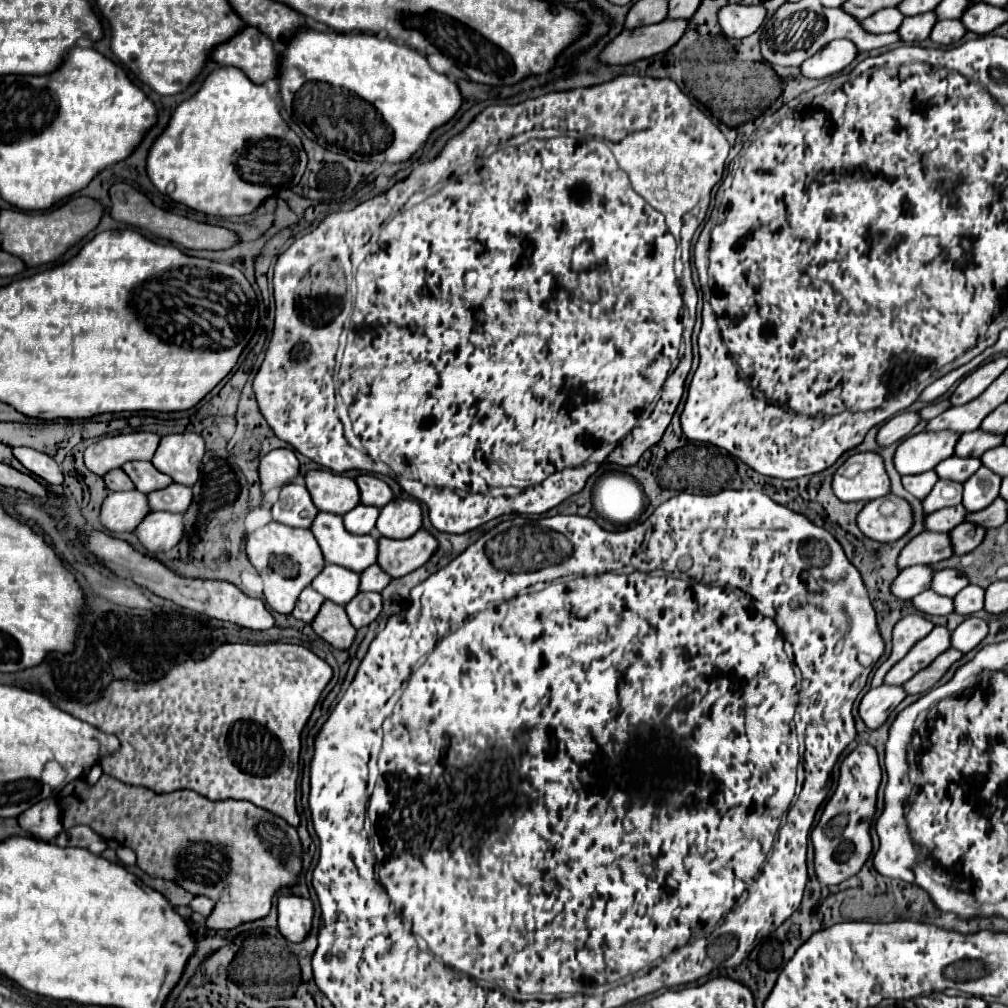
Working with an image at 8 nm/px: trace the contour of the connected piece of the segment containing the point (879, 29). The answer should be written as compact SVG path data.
M881 9L879 13L873 13L871 17L859 23L869 33L893 33L895 29L899 29L901 21L903 21L903 15L899 13L899 9Z

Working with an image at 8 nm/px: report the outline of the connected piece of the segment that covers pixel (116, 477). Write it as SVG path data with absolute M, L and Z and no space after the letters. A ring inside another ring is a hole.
M113 469L111 473L103 475L103 481L109 491L131 491L133 483L131 479L123 473L123 469Z

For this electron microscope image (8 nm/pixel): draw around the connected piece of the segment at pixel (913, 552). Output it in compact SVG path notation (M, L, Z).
M919 533L899 553L897 567L905 569L911 565L929 565L951 557L951 543L947 533Z

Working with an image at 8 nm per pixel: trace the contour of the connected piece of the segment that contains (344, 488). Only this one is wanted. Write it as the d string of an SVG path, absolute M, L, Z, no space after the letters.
M325 469L307 471L305 487L309 489L319 511L345 515L355 505L359 505L359 487L349 477Z

